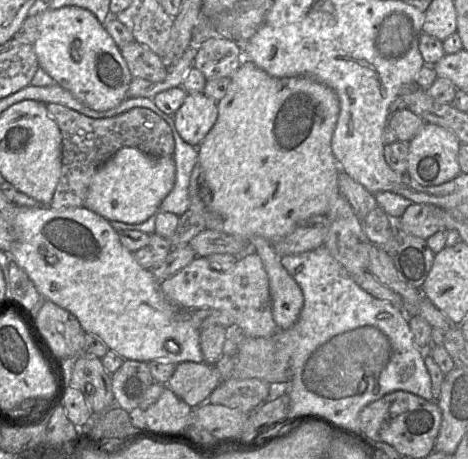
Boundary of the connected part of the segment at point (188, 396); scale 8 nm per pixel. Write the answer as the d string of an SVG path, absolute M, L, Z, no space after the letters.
M181 362L176 365L173 375L164 386L191 408L197 408L207 402L220 383L221 374L215 365Z

